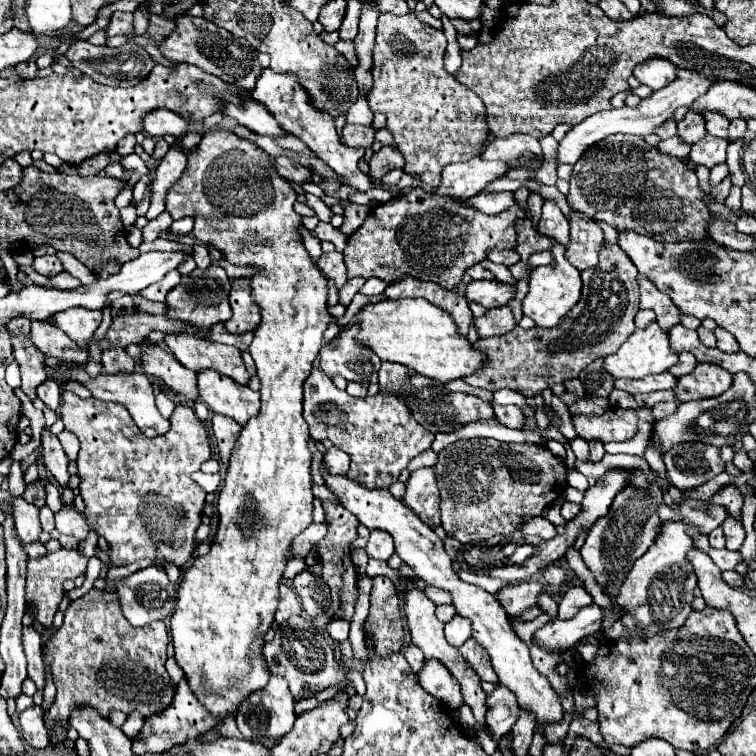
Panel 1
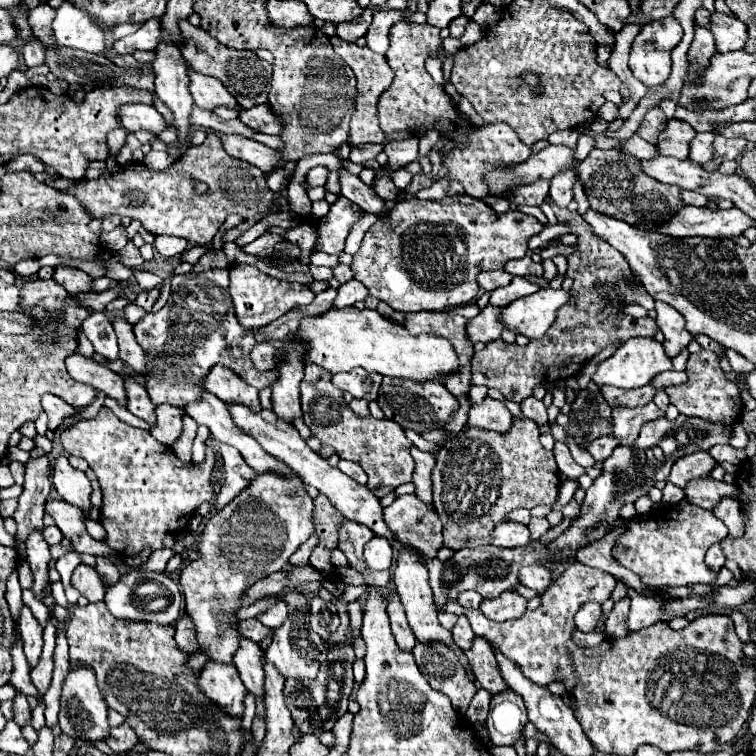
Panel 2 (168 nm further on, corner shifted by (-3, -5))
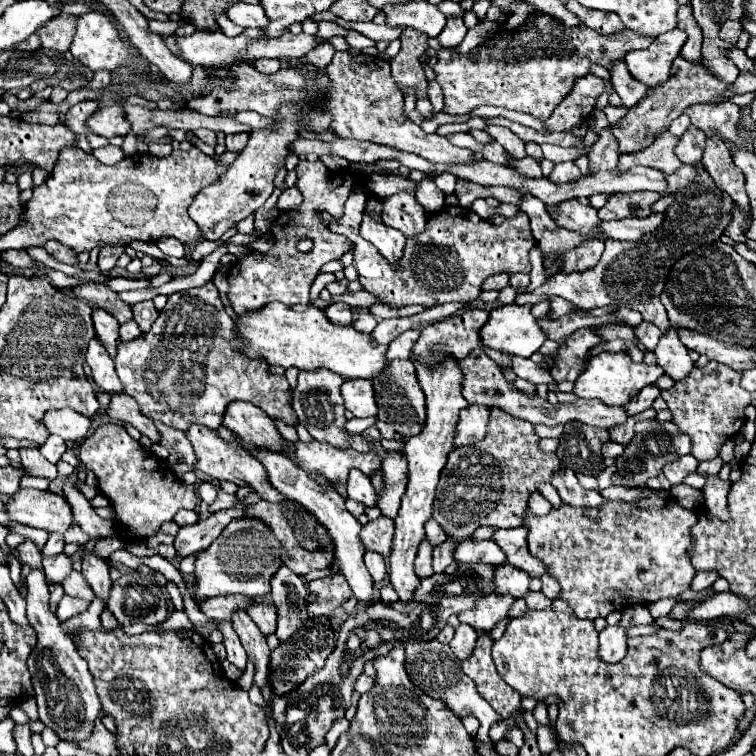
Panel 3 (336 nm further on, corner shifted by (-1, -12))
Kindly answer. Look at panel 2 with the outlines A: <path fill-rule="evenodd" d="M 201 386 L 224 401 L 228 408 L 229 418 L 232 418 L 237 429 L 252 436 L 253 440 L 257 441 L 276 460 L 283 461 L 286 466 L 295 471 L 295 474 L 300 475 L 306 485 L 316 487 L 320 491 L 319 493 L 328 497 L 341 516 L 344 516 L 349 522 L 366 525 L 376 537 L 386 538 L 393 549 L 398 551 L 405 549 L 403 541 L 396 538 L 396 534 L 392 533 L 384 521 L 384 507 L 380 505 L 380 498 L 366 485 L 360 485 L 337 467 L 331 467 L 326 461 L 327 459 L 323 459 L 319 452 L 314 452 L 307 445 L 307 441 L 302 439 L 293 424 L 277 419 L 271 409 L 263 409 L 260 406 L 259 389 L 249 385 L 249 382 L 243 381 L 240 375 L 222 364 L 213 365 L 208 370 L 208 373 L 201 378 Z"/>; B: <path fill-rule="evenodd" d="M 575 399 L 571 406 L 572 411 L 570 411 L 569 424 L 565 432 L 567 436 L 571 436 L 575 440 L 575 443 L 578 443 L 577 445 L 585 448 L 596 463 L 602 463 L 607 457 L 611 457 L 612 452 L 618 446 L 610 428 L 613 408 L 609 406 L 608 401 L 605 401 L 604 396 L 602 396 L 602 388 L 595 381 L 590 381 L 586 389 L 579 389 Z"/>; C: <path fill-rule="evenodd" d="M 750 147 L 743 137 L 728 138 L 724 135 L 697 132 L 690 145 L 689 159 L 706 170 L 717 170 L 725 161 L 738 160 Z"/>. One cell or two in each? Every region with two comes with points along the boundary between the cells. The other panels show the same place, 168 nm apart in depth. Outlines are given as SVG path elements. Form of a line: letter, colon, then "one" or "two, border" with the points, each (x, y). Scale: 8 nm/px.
A: two, border (225, 403), (239, 402), (246, 404), (253, 410), (262, 409)
B: two, border (610, 434), (603, 434), (595, 438), (585, 447)
C: two, border (715, 136), (713, 141), (713, 159), (703, 166)

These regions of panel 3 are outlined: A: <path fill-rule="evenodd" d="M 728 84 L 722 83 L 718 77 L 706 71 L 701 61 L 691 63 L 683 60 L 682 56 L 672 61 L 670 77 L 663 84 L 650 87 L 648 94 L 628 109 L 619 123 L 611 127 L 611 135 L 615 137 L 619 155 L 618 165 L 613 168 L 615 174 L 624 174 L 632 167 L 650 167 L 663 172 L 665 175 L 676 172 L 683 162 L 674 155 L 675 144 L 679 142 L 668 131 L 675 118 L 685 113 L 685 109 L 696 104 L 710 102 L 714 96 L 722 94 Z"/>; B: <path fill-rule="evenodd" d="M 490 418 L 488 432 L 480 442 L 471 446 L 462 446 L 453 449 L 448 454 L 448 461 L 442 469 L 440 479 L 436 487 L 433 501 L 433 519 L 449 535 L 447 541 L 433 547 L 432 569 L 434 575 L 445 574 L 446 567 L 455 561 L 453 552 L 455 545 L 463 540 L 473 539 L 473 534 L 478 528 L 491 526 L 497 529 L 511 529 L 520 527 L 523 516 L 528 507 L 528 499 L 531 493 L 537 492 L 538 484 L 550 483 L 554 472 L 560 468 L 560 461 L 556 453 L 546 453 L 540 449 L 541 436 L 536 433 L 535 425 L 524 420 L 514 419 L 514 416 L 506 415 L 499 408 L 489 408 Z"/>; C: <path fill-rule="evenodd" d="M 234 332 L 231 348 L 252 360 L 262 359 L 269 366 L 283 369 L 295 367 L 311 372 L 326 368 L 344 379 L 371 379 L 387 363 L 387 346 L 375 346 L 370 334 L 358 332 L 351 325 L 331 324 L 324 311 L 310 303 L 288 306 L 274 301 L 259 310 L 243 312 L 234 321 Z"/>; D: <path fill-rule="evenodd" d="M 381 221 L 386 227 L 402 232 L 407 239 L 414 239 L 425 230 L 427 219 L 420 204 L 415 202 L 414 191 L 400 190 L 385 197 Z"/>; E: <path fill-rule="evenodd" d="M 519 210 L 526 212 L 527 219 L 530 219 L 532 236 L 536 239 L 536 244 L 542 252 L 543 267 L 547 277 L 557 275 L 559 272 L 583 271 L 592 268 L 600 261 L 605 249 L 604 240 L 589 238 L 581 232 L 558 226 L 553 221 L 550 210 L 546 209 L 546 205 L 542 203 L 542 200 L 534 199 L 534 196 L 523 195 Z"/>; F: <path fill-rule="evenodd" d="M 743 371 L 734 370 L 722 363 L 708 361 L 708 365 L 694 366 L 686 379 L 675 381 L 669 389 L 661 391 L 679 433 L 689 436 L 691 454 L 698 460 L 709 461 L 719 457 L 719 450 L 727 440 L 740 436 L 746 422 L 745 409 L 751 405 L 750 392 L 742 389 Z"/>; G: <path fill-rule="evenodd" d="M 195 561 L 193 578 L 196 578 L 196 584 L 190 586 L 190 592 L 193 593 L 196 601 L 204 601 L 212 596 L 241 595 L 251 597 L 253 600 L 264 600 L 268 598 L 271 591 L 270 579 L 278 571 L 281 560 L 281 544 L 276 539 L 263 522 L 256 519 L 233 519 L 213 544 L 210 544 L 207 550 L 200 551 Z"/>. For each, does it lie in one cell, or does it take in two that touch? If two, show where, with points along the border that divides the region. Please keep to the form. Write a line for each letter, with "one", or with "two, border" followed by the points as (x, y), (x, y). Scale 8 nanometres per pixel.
A: two, border (666, 131), (642, 150), (619, 155)
B: one
C: one
D: one
E: two, border (589, 238), (569, 249), (560, 258), (563, 271)
F: one
G: one

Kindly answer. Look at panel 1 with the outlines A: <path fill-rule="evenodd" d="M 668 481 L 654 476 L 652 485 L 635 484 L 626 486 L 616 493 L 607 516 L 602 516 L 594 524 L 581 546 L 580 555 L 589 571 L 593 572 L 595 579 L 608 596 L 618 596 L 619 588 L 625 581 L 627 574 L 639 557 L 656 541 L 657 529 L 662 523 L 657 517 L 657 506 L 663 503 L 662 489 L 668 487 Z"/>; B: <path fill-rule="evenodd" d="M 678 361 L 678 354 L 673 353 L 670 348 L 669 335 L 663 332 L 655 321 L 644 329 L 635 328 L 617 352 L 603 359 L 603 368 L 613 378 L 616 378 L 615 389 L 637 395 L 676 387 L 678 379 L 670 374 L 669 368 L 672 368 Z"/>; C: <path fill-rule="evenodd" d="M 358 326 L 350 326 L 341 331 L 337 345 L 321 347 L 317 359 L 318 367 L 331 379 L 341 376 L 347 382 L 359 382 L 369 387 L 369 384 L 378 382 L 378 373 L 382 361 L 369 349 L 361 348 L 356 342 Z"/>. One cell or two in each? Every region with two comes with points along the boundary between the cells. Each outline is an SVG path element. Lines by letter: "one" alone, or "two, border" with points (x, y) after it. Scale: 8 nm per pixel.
A: one
B: two, border (668, 371), (649, 373), (638, 379), (622, 377), (616, 379)
C: one

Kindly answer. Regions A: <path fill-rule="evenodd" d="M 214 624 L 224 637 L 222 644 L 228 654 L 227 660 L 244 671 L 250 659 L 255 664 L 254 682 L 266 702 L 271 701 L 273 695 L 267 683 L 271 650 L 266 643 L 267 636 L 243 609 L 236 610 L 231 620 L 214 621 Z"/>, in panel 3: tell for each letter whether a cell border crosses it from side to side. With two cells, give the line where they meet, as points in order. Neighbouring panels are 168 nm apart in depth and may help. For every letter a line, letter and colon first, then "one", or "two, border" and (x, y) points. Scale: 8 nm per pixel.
A: two, border (231, 620), (230, 623), (249, 658)

